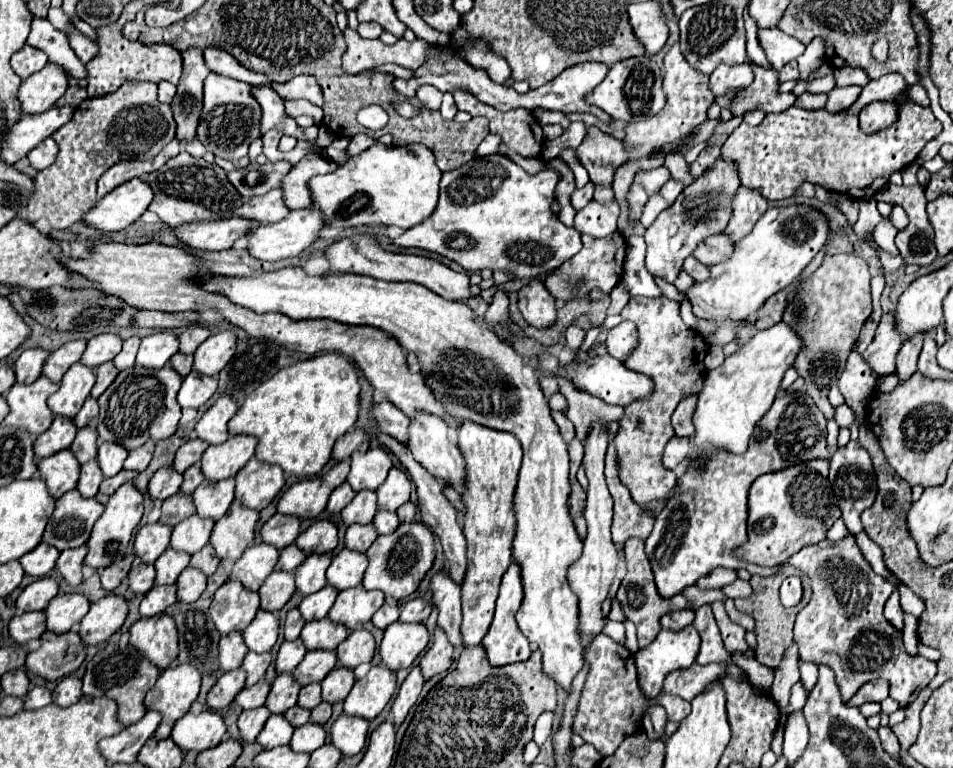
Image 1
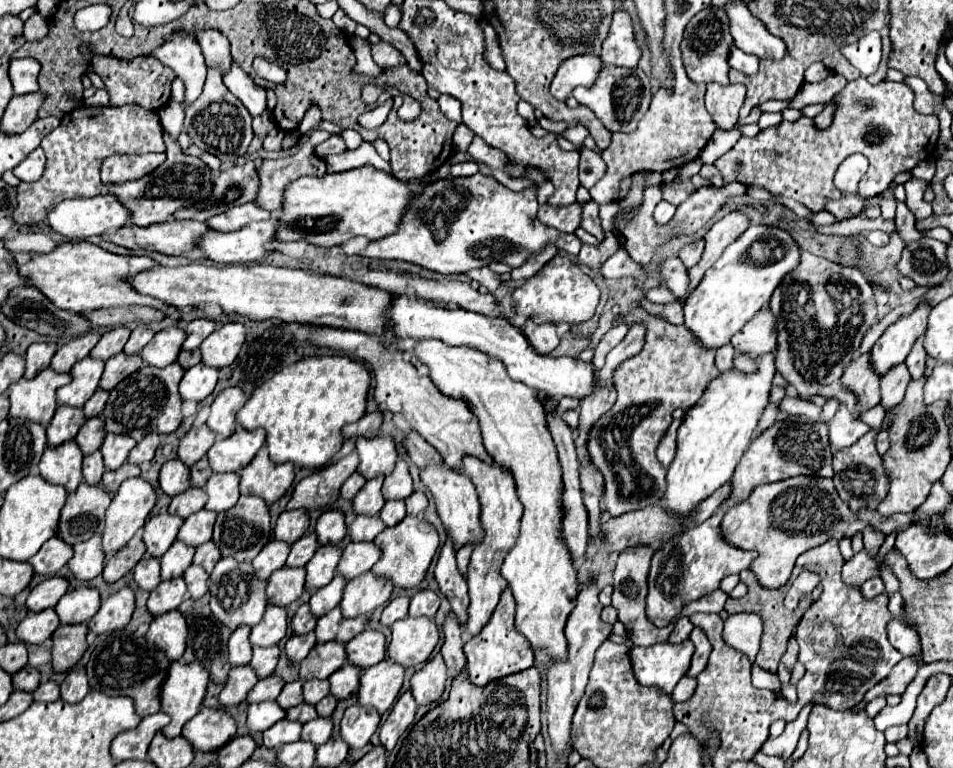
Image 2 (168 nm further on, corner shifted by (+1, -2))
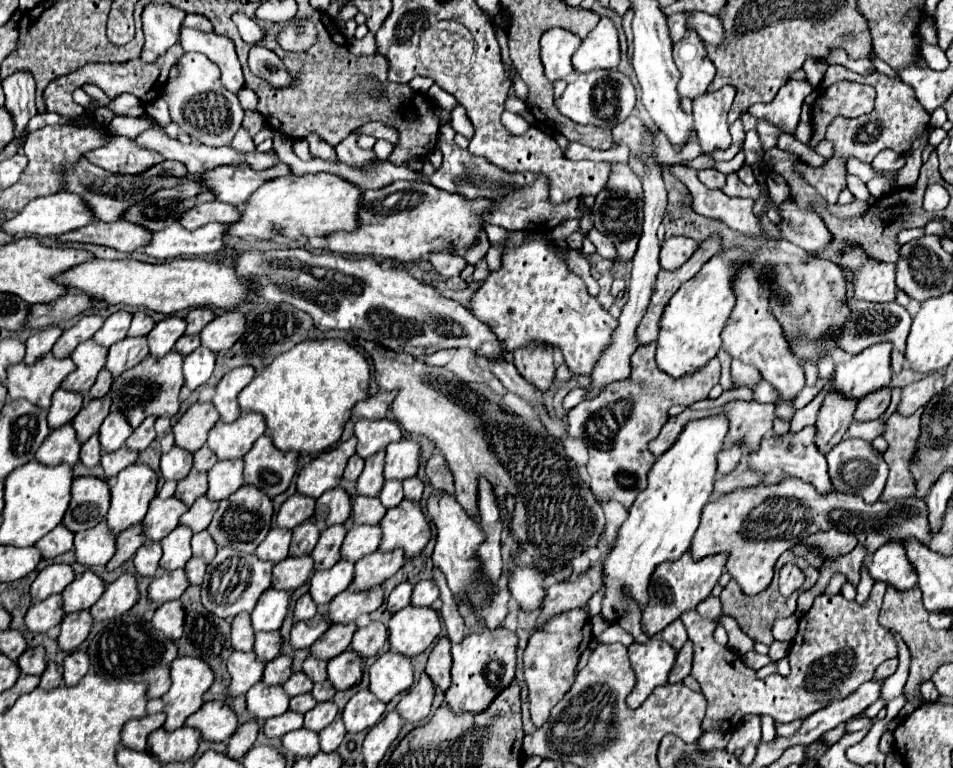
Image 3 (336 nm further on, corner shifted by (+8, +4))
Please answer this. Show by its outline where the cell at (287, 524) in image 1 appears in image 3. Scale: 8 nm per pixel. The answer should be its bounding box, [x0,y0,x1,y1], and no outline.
[276,494,314,528]

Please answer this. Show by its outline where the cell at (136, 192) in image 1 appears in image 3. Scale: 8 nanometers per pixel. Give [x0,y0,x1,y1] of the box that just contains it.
[2,192,96,236]

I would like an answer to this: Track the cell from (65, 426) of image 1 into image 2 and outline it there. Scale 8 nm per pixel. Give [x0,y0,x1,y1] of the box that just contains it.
[47,406,85,448]

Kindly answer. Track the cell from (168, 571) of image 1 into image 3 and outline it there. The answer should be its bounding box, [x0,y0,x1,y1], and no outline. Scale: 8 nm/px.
[160,526,192,570]

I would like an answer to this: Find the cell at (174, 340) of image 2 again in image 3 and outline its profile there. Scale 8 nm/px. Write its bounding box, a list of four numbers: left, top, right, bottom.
[146,316,186,358]

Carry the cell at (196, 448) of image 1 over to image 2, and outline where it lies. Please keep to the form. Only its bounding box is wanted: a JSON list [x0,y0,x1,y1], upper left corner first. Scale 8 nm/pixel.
[177,424,215,466]

